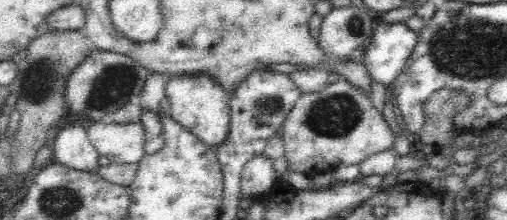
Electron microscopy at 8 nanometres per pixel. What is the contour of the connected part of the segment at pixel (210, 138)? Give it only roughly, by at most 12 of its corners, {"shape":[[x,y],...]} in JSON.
{"shape":[[176,75],[173,121],[214,149],[230,129],[229,94],[208,75]]}

